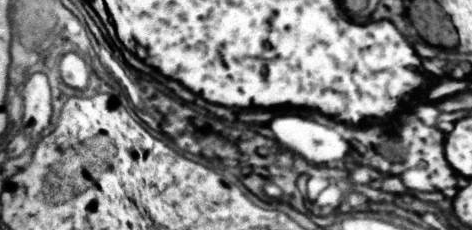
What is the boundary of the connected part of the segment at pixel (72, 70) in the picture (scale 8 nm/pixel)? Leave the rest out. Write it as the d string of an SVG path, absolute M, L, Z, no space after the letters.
M69 52L61 60L61 78L67 86L75 90L85 90L89 82L89 68L83 58L75 52Z

